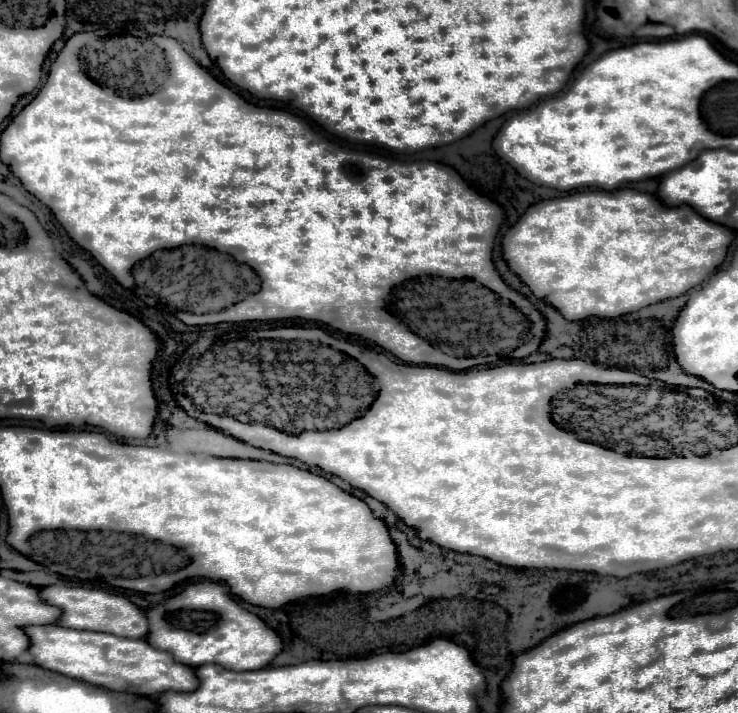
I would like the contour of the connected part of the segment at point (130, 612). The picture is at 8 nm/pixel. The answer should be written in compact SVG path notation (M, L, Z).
M83 585L45 586L41 588L41 596L45 602L59 606L63 610L63 616L59 620L59 626L75 628L75 630L95 630L95 632L109 632L115 636L125 638L145 638L145 616L141 616L141 608L135 606L131 600L119 594L111 594L105 590L91 590Z

